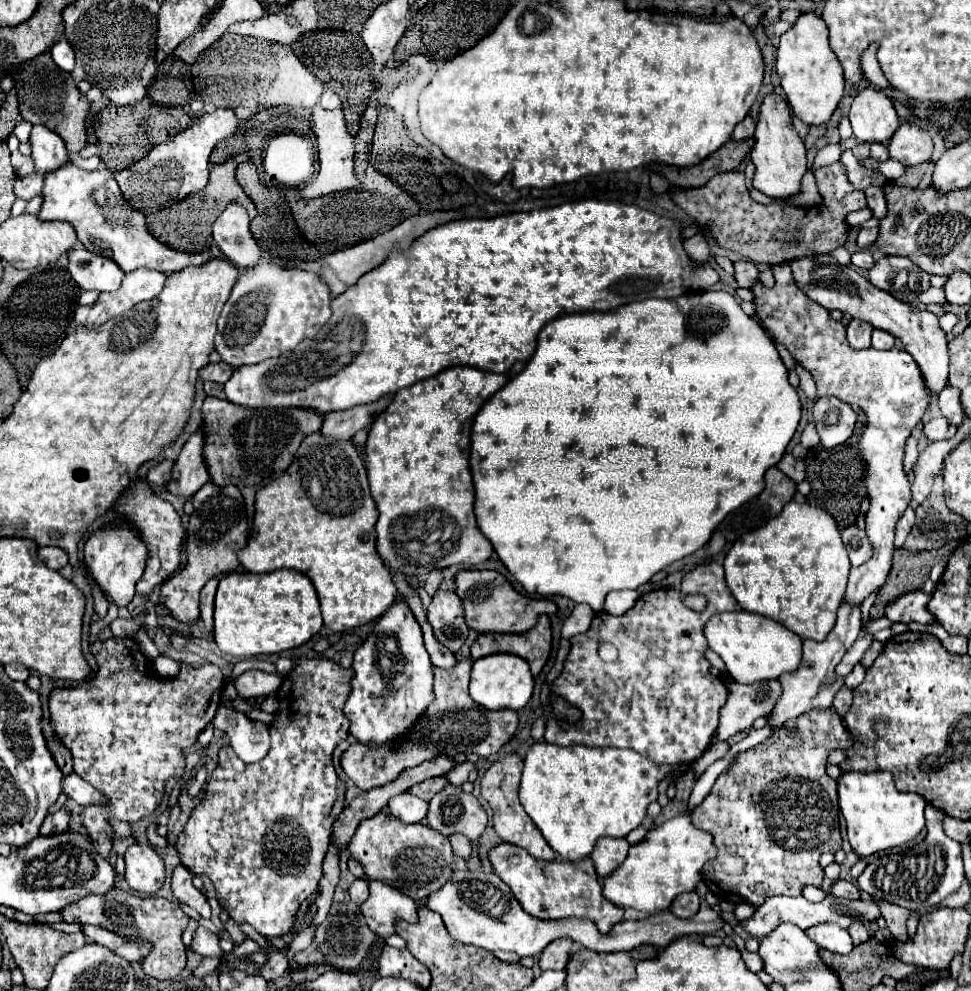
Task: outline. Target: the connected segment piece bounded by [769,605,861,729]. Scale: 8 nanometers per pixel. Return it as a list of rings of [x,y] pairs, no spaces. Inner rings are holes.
[[[841,605],[837,611],[835,627],[829,631],[829,635],[823,641],[803,641],[803,659],[799,669],[793,673],[783,673],[779,677],[783,683],[783,693],[769,715],[769,725],[773,729],[783,727],[789,719],[797,719],[799,715],[809,713],[811,709],[831,707],[835,693],[843,687],[843,677],[835,673],[835,667],[843,659],[847,649],[855,643],[859,633],[861,633],[861,609],[853,605]]]

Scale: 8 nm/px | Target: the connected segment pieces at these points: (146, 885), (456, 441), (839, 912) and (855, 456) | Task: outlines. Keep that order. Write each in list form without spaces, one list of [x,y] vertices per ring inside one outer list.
[[[131,845],[125,851],[125,875],[129,887],[141,895],[153,895],[163,887],[165,865],[151,845]]]
[[[449,367],[447,371],[441,371],[441,373],[433,375],[431,379],[423,379],[423,383],[415,383],[415,385],[399,391],[395,395],[395,399],[391,401],[391,405],[373,421],[373,425],[369,429],[369,435],[367,435],[367,445],[365,445],[365,469],[367,469],[367,477],[369,477],[371,497],[375,501],[377,511],[379,511],[379,519],[377,519],[377,525],[375,525],[375,531],[377,531],[377,553],[385,561],[385,565],[389,565],[393,571],[403,573],[405,577],[419,577],[419,575],[431,573],[433,569],[445,569],[445,567],[459,565],[459,563],[475,565],[475,563],[483,563],[483,561],[487,561],[491,557],[493,547],[483,537],[483,533],[479,533],[477,523],[475,523],[475,515],[473,515],[475,495],[473,495],[473,481],[471,481],[471,471],[469,471],[469,433],[471,433],[471,423],[475,419],[475,413],[505,383],[507,383],[505,375],[479,371],[475,367]]]
[[[775,897],[775,899],[767,899],[767,903],[763,903],[761,907],[757,907],[757,911],[753,913],[751,919],[743,921],[743,927],[747,933],[751,933],[753,937],[765,937],[769,935],[779,923],[793,923],[797,925],[799,929],[809,929],[817,923],[837,923],[841,927],[849,927],[853,921],[875,921],[879,917],[879,907],[873,899],[857,899],[857,900],[848,900],[848,899],[839,899],[839,897],[825,897],[823,901],[819,903],[811,903],[807,901],[805,897]]]
[[[851,443],[833,447],[833,449],[823,449],[819,445],[807,453],[805,465],[807,465],[807,483],[811,485],[811,493],[807,495],[807,503],[831,513],[833,519],[837,521],[839,529],[853,525],[857,519],[857,511],[859,511],[861,501],[867,499],[865,463],[859,455],[859,449],[853,447]]]

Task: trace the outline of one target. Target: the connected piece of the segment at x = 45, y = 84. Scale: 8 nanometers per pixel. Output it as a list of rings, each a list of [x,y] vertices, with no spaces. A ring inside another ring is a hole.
[[[49,51],[15,67],[11,77],[19,99],[19,111],[21,117],[25,117],[25,121],[31,121],[33,125],[45,125],[47,129],[61,135],[69,151],[81,151],[87,145],[85,117],[91,105],[87,97],[77,89],[73,77],[53,63]]]

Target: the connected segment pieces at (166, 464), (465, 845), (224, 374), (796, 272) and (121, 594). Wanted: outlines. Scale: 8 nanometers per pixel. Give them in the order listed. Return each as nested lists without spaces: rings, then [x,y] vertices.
[[[163,459],[163,461],[159,461],[157,465],[153,465],[147,471],[147,477],[145,479],[151,485],[165,485],[171,479],[171,467],[173,467],[173,461],[171,459]]]
[[[451,835],[449,841],[451,841],[453,851],[455,851],[459,857],[463,857],[463,859],[467,861],[469,855],[471,855],[471,841],[467,841],[463,835]]]
[[[221,361],[221,363],[209,363],[209,365],[205,365],[199,371],[199,377],[203,381],[215,381],[215,383],[221,383],[223,385],[231,377],[231,373],[233,373],[233,367]]]
[[[815,255],[813,259],[795,259],[789,263],[789,267],[791,267],[797,287],[811,301],[821,303],[825,309],[837,309],[851,317],[865,319],[875,329],[885,329],[885,331],[893,333],[897,339],[901,339],[903,347],[913,355],[915,363],[919,365],[923,383],[925,383],[931,399],[935,399],[939,395],[939,391],[943,391],[943,387],[947,385],[949,351],[947,351],[947,337],[939,329],[939,321],[933,313],[887,295],[887,291],[881,291],[879,287],[869,283],[863,275],[859,275],[851,267],[839,265],[829,255]]]
[[[127,523],[111,525],[103,531],[93,533],[87,539],[83,553],[85,553],[83,565],[91,575],[91,579],[95,581],[95,585],[105,593],[105,597],[109,597],[117,607],[129,605],[135,595],[135,583],[143,575],[143,569],[145,569],[143,563],[147,559],[147,547],[141,543],[139,533],[135,529],[131,531]]]

